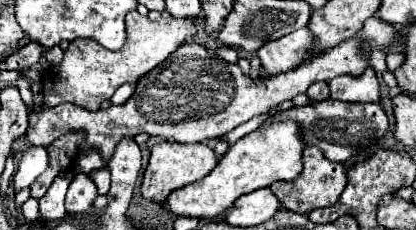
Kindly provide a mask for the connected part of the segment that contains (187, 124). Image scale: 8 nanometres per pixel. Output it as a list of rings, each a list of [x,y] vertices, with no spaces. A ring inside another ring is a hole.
[[[371,17],[371,19],[367,19],[365,21],[365,25],[363,25],[363,29],[361,29],[361,33],[357,35],[357,37],[351,37],[351,39],[347,39],[347,41],[343,41],[343,43],[339,43],[337,47],[333,47],[333,49],[329,49],[329,51],[325,51],[321,57],[317,57],[317,59],[313,59],[313,63],[305,63],[305,65],[301,65],[301,67],[297,67],[297,71],[289,71],[289,73],[285,73],[285,75],[275,75],[275,77],[269,77],[269,79],[257,79],[257,81],[253,81],[251,77],[247,77],[247,75],[243,75],[243,71],[239,69],[239,65],[231,65],[231,63],[227,63],[227,61],[223,61],[215,51],[209,51],[209,57],[207,57],[207,49],[203,47],[203,45],[195,45],[195,43],[183,43],[173,55],[169,55],[169,59],[165,61],[165,63],[161,63],[159,67],[155,67],[153,71],[149,71],[147,75],[143,75],[139,81],[137,81],[137,87],[135,87],[135,93],[131,95],[131,99],[127,101],[127,103],[123,103],[123,105],[111,105],[109,109],[99,109],[99,111],[87,111],[87,109],[81,109],[81,107],[77,107],[77,105],[59,105],[59,107],[43,107],[41,111],[35,111],[33,109],[33,99],[32,93],[29,91],[29,78],[41,78],[41,72],[34,68],[27,68],[22,71],[23,77],[17,81],[17,88],[21,91],[21,97],[23,97],[23,101],[25,101],[25,105],[29,107],[29,127],[27,127],[27,131],[25,131],[25,135],[23,135],[23,141],[25,141],[25,145],[27,147],[31,147],[31,145],[41,145],[41,147],[49,147],[49,141],[55,141],[57,137],[61,137],[61,135],[65,135],[65,133],[77,133],[77,131],[81,131],[83,135],[85,135],[85,141],[79,145],[79,155],[81,153],[87,153],[87,151],[91,151],[91,149],[95,149],[97,153],[101,153],[101,157],[103,157],[103,161],[107,163],[111,157],[113,157],[113,153],[115,153],[115,147],[117,147],[117,143],[121,141],[121,139],[125,139],[125,137],[129,137],[129,139],[133,139],[135,135],[139,135],[139,133],[149,133],[149,135],[159,135],[159,137],[163,137],[163,139],[169,139],[169,141],[177,141],[177,143],[205,143],[205,141],[211,141],[211,139],[219,139],[221,135],[225,135],[225,133],[229,133],[231,129],[235,129],[237,125],[241,125],[241,123],[245,123],[245,121],[249,121],[249,119],[253,119],[253,117],[257,117],[257,115],[263,115],[263,113],[267,113],[267,111],[271,111],[273,107],[277,107],[277,105],[281,105],[283,101],[289,101],[289,99],[293,99],[295,95],[299,95],[299,93],[305,93],[307,89],[309,89],[309,85],[313,85],[313,83],[317,83],[317,81],[331,81],[333,77],[337,77],[337,75],[343,75],[343,73],[349,73],[349,75],[361,75],[363,73],[363,69],[367,67],[367,65],[371,65],[377,73],[383,73],[385,69],[387,69],[386,63],[386,54],[388,49],[387,45],[391,45],[393,41],[395,41],[395,37],[397,37],[397,31],[389,25],[389,23],[381,23],[377,17]],[[357,37],[361,37],[361,39],[367,39],[369,43],[371,43],[371,59],[367,61],[367,59],[363,59],[363,55],[359,53],[359,39]]]

